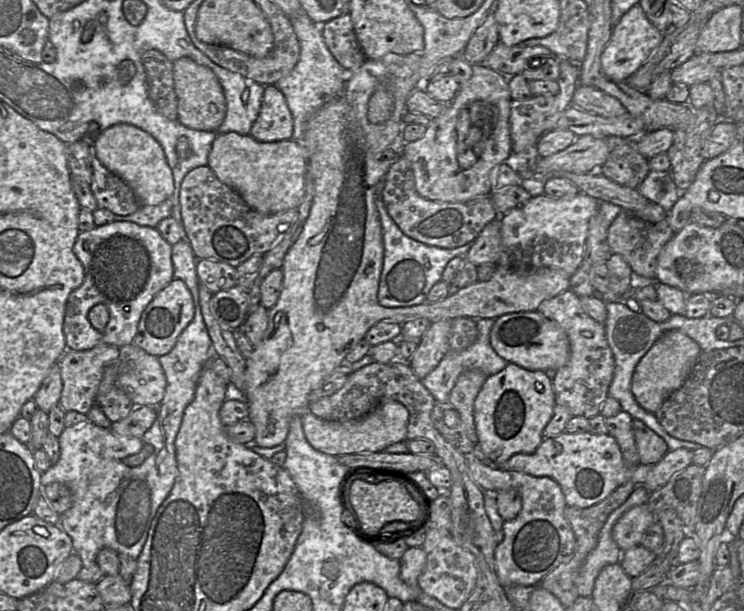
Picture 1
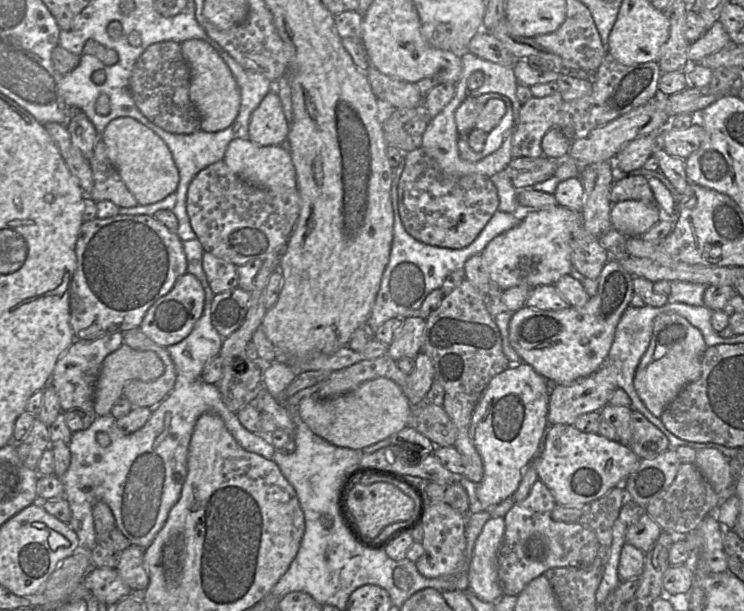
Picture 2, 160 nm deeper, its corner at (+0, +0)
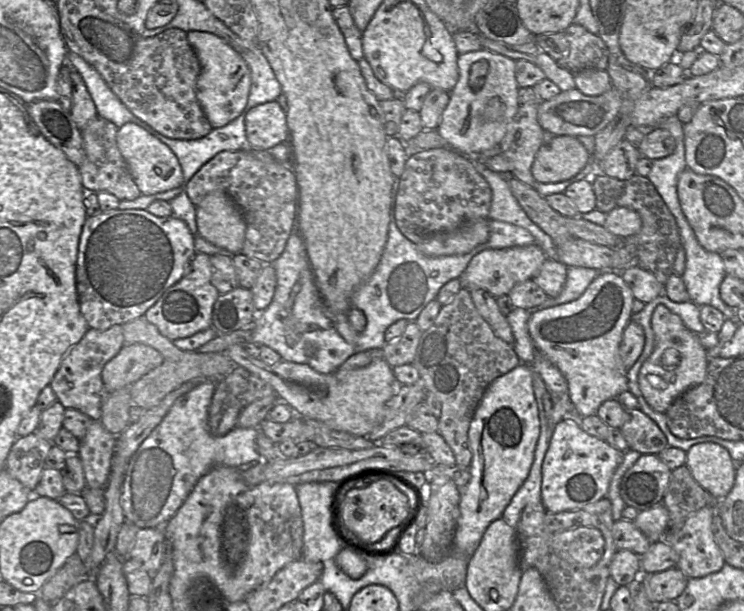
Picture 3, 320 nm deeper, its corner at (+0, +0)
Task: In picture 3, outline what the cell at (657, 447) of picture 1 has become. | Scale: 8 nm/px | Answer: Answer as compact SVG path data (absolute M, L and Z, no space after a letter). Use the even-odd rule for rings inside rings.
M625 408L625 421L621 431L628 448L643 454L658 455L667 448L668 441L659 426L640 408Z

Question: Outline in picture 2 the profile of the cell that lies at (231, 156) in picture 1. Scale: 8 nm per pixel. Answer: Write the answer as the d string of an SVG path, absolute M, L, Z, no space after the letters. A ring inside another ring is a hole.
M248 138L233 139L225 151L223 161L228 168L247 183L268 190L297 188L296 171L291 154L281 146L260 146Z

